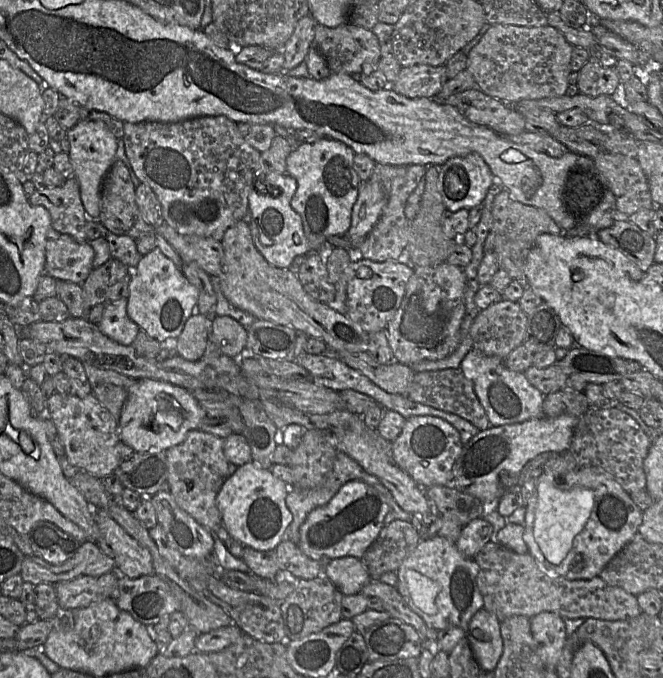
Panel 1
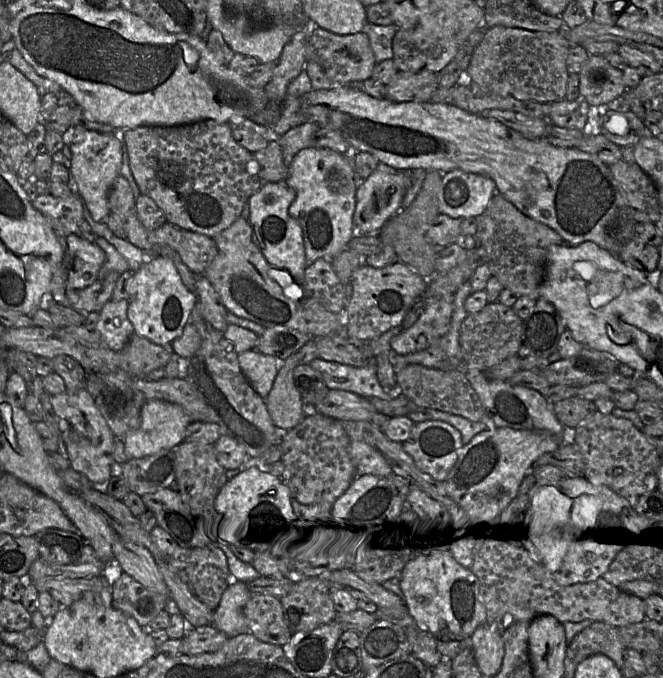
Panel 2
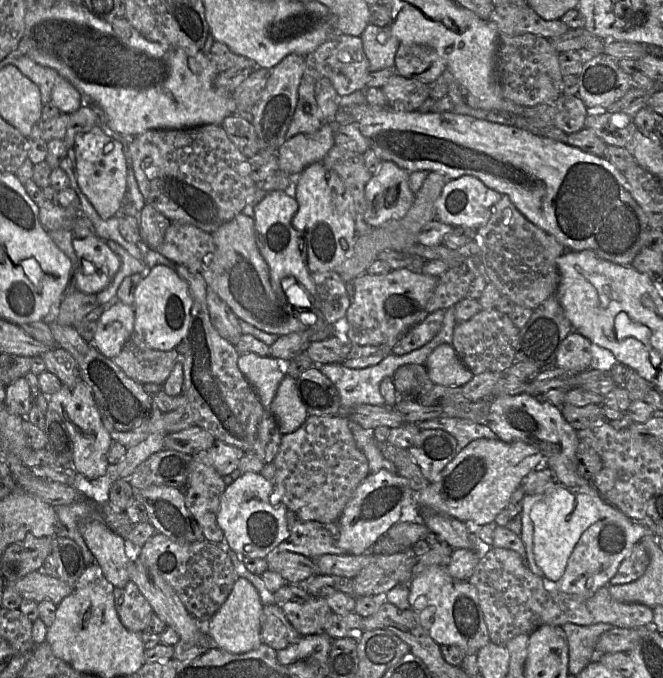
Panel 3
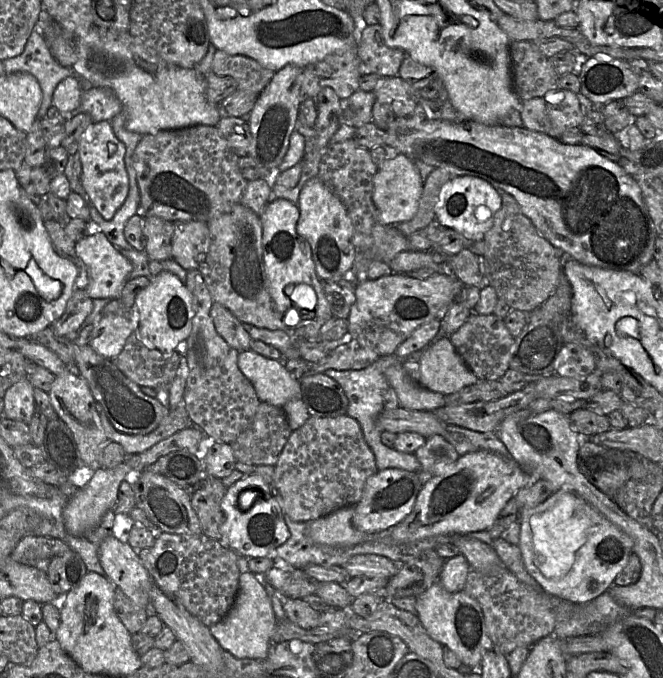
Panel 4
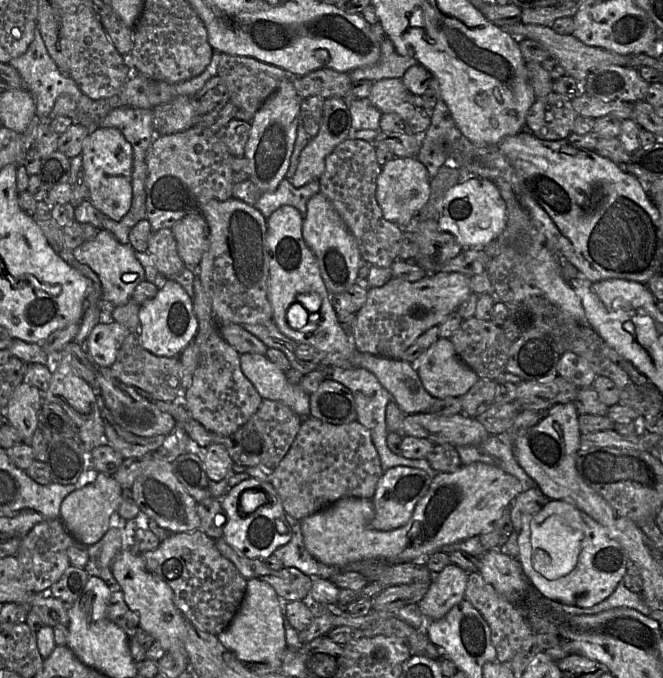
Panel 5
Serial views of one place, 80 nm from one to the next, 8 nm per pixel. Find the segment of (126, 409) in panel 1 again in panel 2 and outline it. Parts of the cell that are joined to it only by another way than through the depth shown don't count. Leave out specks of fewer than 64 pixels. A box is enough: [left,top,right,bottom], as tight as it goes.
[123,399,190,459]

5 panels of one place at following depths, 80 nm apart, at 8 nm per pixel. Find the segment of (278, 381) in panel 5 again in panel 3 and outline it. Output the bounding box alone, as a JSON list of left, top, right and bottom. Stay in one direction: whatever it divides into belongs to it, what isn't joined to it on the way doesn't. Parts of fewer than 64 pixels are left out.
[237,353,285,410]

